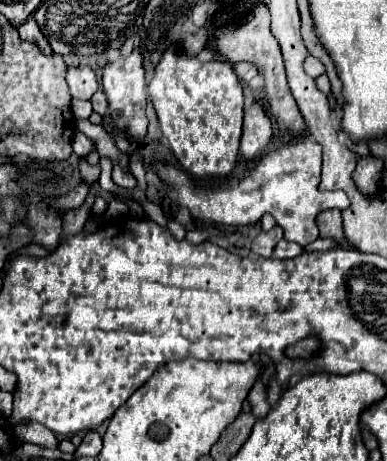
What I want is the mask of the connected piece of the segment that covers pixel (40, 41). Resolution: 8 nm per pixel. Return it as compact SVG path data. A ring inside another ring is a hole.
M33 19L25 21L25 23L19 27L19 35L21 35L23 41L35 43L35 45L43 51L43 55L47 55L47 57L53 57L53 55L55 55L53 49L51 49L51 45L47 43L47 39L43 37L43 33L39 31L39 27L37 27L37 23L35 23Z

